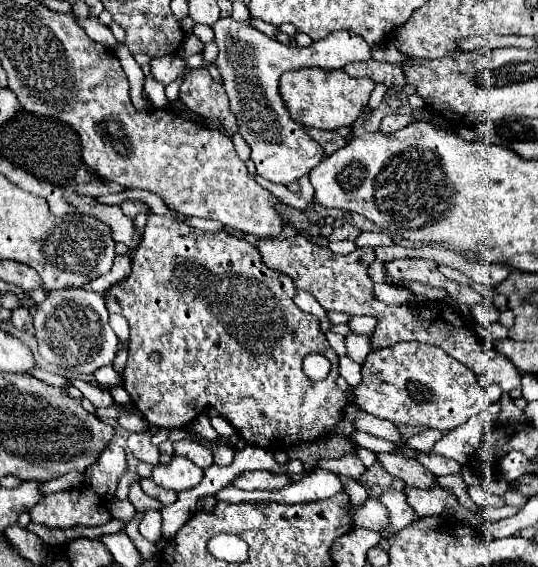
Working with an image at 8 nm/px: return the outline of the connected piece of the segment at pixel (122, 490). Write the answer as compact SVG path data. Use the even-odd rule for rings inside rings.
M127 472L123 478L121 478L121 482L119 482L119 486L117 486L117 496L121 496L121 500L127 500L127 494L129 494L129 484L133 482L133 480L137 480L139 482L139 476L137 474L133 474L133 472Z

